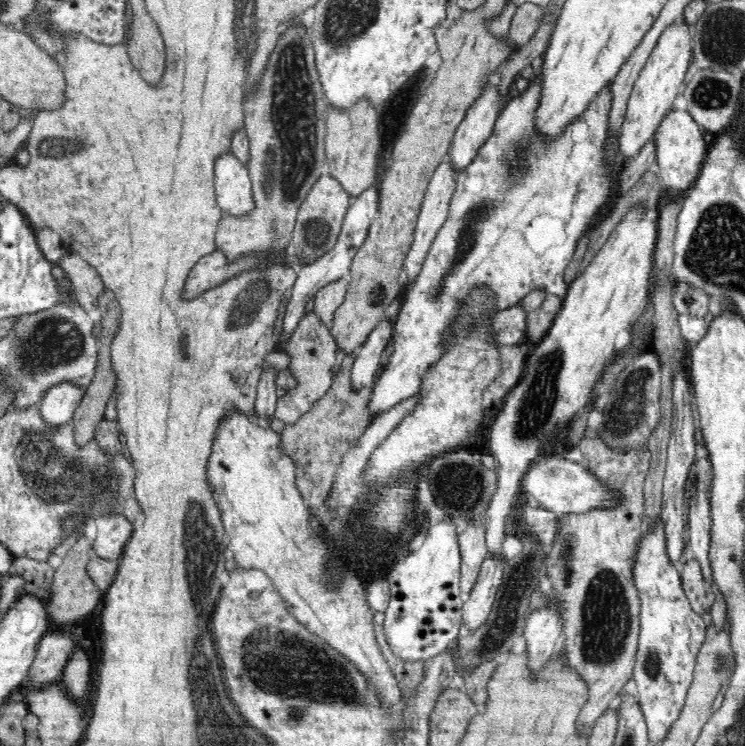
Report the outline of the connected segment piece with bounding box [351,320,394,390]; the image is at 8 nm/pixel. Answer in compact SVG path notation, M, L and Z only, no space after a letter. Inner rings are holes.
M380 320L378 326L354 352L351 370L351 389L362 390L362 386L373 386L378 377L380 358L386 345L391 342L394 321Z

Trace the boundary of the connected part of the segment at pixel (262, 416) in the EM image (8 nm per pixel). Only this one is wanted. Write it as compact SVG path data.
M266 366L261 374L260 382L256 386L256 398L254 398L254 415L258 417L260 426L269 426L275 418L276 397L276 376L278 369L274 366Z

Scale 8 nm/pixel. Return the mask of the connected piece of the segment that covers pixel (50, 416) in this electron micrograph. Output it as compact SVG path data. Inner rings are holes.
M64 382L50 387L39 404L44 423L59 427L70 422L84 394L86 394L86 387L76 387L76 383Z

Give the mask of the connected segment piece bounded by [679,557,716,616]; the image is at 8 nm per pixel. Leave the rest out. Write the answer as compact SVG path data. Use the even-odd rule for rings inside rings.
M690 557L684 564L679 565L679 573L682 588L690 601L692 610L700 616L702 612L711 610L716 600L715 587L710 587L708 581L702 577L702 565Z

